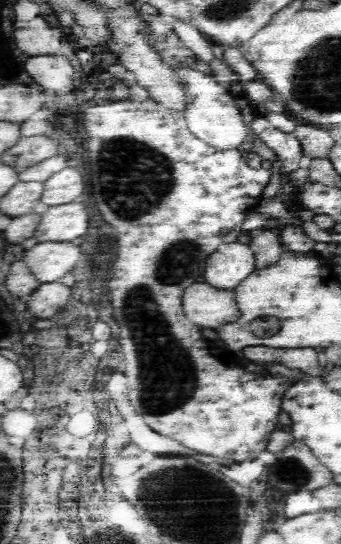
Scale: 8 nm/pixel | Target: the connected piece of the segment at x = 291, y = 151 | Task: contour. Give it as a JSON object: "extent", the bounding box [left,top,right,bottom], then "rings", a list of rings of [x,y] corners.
{"extent":[251,117,305,175],"rings":[[[255,117],[251,123],[251,131],[269,147],[275,151],[277,161],[283,163],[283,173],[285,175],[293,175],[299,169],[301,159],[305,157],[303,145],[299,141],[299,137],[295,133],[283,133],[277,127],[271,125],[271,121],[267,121],[267,117]]]}

